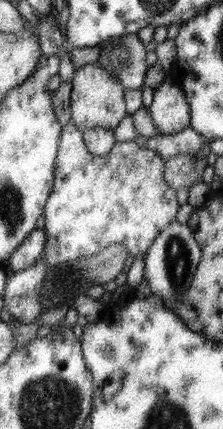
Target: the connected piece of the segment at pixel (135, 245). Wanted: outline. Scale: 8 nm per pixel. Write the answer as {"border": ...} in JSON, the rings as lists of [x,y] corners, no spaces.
{"border":[[[69,121],[59,139],[53,191],[44,208],[46,235],[41,261],[55,270],[59,265],[71,264],[79,258],[89,258],[110,245],[122,245],[133,256],[145,254],[154,241],[175,219],[179,203],[175,189],[165,183],[164,158],[156,150],[140,147],[135,139],[116,142],[112,151],[103,157],[93,154],[84,141],[83,131]]]}

